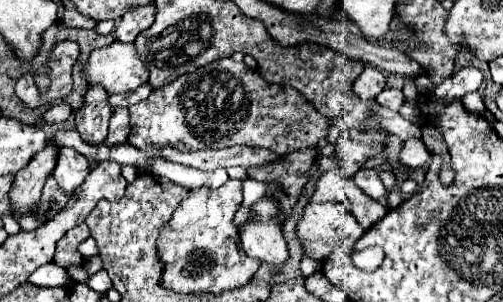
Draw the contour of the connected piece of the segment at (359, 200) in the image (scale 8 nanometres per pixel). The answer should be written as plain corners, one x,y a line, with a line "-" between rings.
340,169
326,171
316,181
312,201
340,201
358,219
364,231
368,231
376,221
380,221
388,213
382,203
376,203
374,199
366,197
366,193
358,189
356,183

